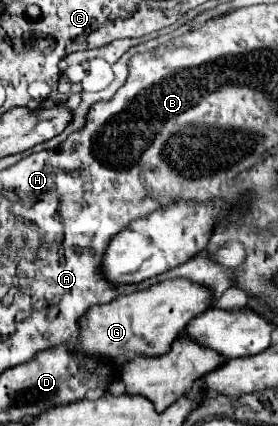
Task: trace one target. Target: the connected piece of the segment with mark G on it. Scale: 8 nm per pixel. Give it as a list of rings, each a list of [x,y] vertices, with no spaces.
[[[177,277],[159,281],[149,289],[119,295],[111,303],[91,307],[81,321],[81,333],[73,341],[73,347],[81,353],[105,357],[155,357],[167,353],[169,345],[177,339],[177,333],[181,333],[193,317],[211,309],[211,299],[211,289],[201,283],[193,283],[191,279]]]

